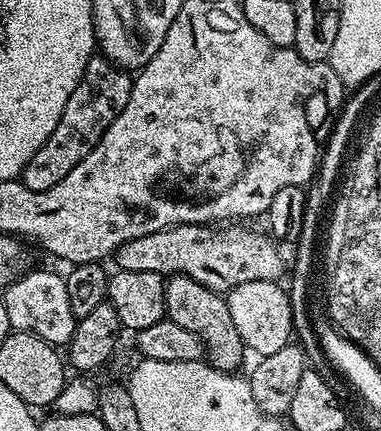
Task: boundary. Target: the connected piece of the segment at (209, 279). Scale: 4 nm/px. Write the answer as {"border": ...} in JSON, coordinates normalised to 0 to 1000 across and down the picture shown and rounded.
{"border":[[[528,517],[462,522],[357,550],[357,559],[336,559],[299,585],[294,601],[310,608],[304,619],[315,629],[409,633],[428,643],[480,638],[575,680],[606,675],[619,661],[643,661],[651,652],[738,650],[740,592],[730,585],[732,566],[706,543],[685,545],[646,527],[654,524],[593,522],[564,531]]]}

